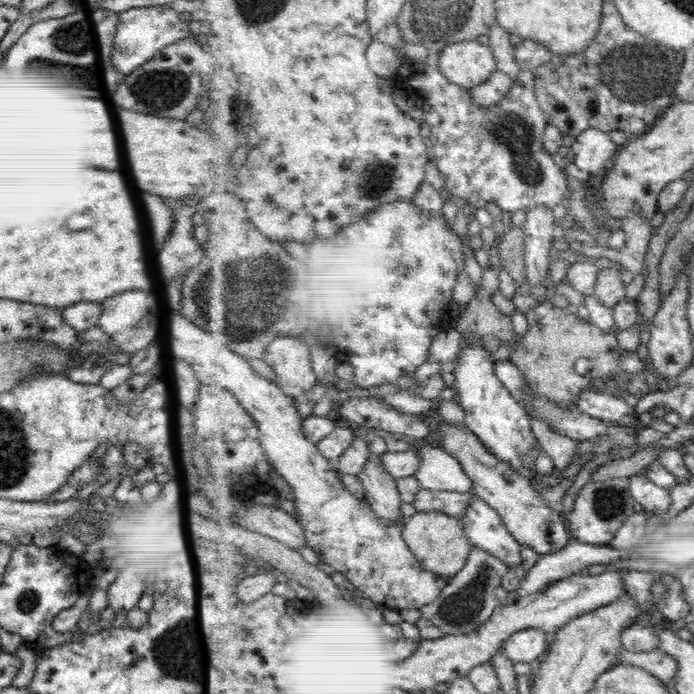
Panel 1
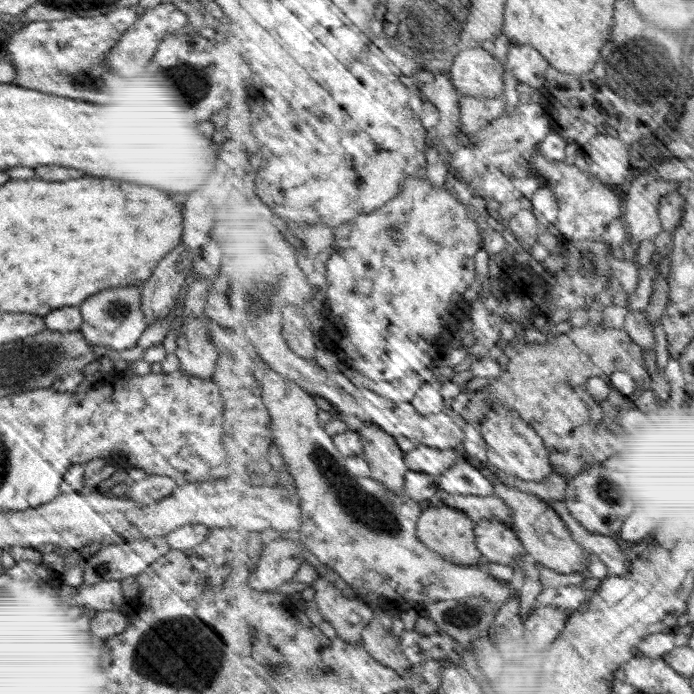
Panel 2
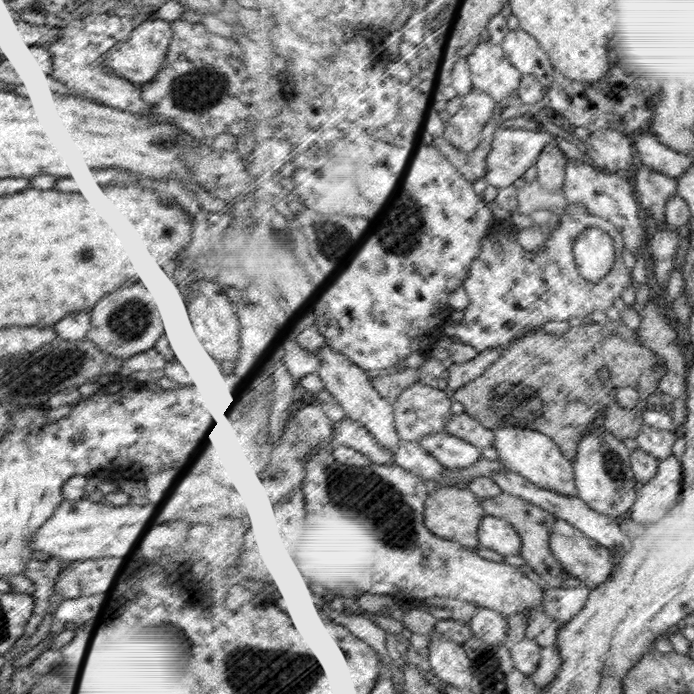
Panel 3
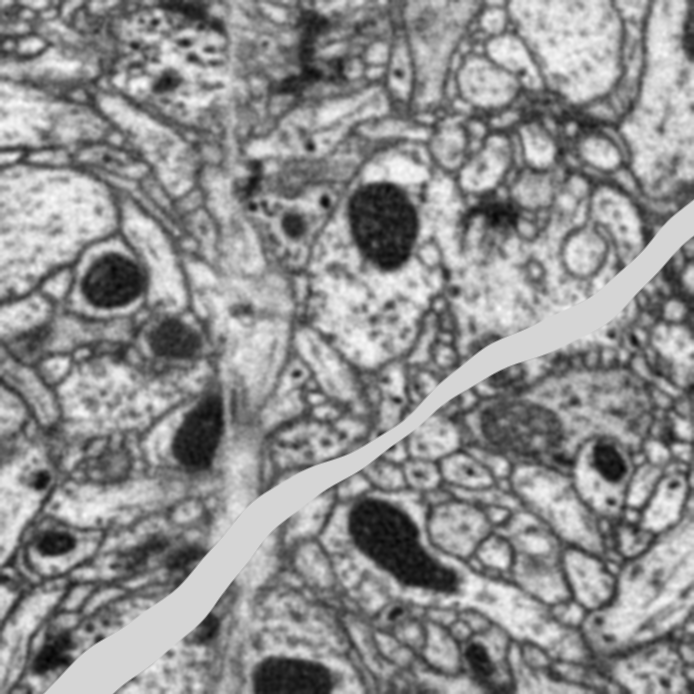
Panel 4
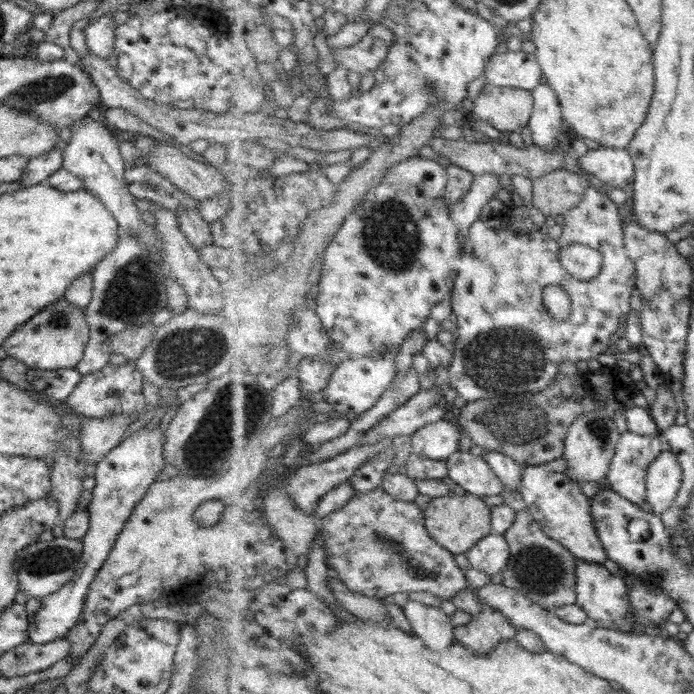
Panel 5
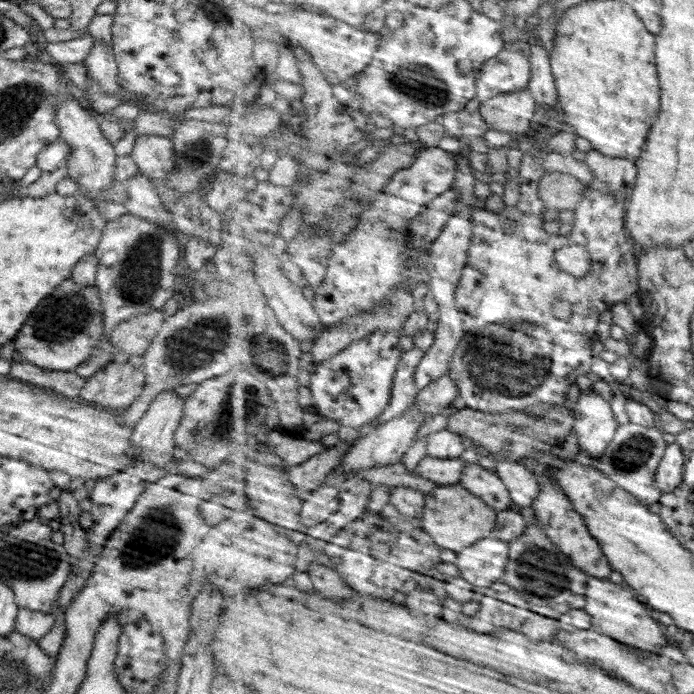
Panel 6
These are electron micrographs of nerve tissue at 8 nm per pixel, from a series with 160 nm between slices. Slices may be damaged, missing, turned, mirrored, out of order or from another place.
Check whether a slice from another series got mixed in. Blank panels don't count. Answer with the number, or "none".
none

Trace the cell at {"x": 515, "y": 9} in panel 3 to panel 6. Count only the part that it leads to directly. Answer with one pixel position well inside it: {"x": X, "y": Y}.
{"x": 604, "y": 61}

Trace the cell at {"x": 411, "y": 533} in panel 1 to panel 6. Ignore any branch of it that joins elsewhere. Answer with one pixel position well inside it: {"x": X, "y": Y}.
{"x": 457, "y": 518}

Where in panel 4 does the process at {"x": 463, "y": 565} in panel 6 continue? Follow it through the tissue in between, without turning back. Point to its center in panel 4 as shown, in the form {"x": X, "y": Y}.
{"x": 496, "y": 553}

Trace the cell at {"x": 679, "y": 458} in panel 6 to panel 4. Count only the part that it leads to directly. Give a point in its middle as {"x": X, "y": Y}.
{"x": 665, "y": 511}

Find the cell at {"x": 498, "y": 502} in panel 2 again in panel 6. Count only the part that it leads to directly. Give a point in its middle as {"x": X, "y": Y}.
{"x": 536, "y": 567}

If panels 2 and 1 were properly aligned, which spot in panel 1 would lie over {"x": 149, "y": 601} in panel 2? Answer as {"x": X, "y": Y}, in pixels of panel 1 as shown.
{"x": 166, "y": 598}

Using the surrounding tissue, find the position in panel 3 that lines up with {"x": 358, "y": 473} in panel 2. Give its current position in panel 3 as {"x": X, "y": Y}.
{"x": 354, "y": 459}

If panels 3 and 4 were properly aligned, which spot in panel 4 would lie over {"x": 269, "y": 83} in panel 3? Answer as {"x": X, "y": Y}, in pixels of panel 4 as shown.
{"x": 238, "y": 74}

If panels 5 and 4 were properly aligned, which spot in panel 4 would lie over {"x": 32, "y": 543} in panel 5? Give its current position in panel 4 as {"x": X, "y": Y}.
{"x": 21, "y": 529}

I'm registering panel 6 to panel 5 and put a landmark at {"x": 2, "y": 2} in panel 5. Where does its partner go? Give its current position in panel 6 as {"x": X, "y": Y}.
{"x": 2, "y": 2}

